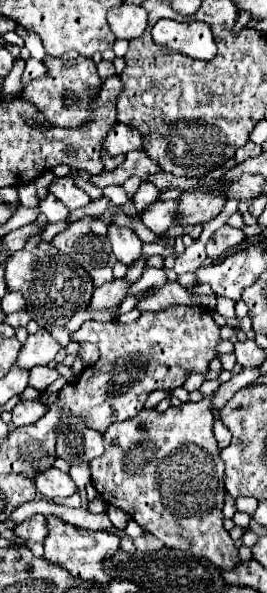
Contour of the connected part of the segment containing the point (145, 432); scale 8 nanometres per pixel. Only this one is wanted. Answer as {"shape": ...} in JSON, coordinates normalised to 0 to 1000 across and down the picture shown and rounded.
{"shape":[[[772,666],[757,676],[742,680],[689,680],[674,686],[637,686],[629,693],[614,696],[584,696],[577,690],[532,690],[509,703],[479,707],[479,710],[457,710],[457,713],[434,713],[434,717],[412,717],[404,727],[390,730],[390,767],[375,774],[345,774],[337,777],[337,801],[345,801],[345,815],[360,821],[360,828],[375,831],[375,838],[404,848],[404,852],[427,852],[442,858],[457,858],[464,865],[479,865],[532,892],[547,892],[554,899],[584,902],[599,912],[622,916],[622,922],[637,926],[682,926],[682,929],[712,929],[719,936],[734,939],[764,939],[779,946],[794,946],[816,960],[831,963],[861,963],[876,960],[884,953],[899,953],[899,939],[891,939],[891,926],[876,922],[876,912],[861,909],[854,895],[831,889],[831,852],[839,852],[839,781],[831,774],[816,771],[824,767],[824,757],[809,750],[809,737],[801,737],[801,727],[794,727],[794,717],[801,717],[801,693],[787,686],[787,676],[794,676],[794,666]]]}

